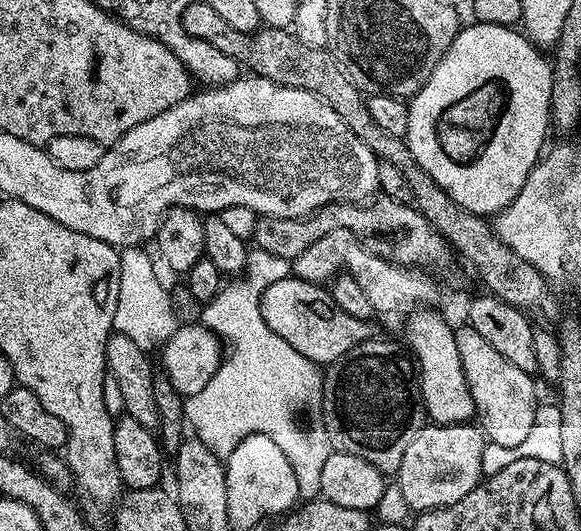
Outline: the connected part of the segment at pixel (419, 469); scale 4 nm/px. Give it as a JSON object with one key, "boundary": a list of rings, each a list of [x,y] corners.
{"boundary":[[[425,423],[406,449],[402,466],[394,473],[395,483],[400,484],[406,505],[413,513],[419,514],[434,512],[466,498],[485,475],[482,466],[485,445],[486,437],[475,423]]]}

